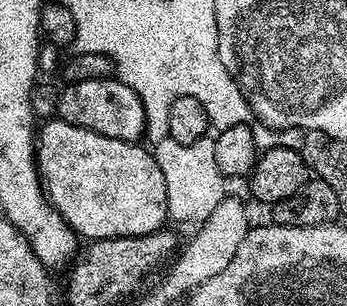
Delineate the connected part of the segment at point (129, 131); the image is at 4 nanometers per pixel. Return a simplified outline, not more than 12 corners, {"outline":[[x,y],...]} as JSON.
{"outline":[[115,77],[67,84],[58,115],[127,143],[145,138],[138,93]]}

